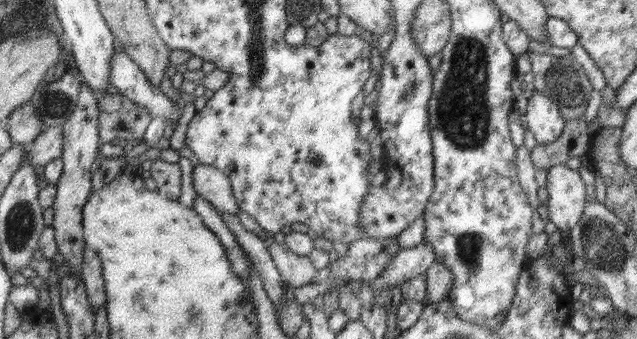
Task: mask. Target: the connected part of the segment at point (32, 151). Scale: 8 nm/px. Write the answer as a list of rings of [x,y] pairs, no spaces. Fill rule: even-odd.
[[[45,126],[44,131],[27,146],[27,160],[34,166],[46,165],[61,157],[63,150],[63,126]]]

